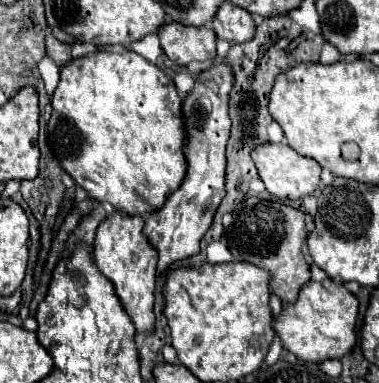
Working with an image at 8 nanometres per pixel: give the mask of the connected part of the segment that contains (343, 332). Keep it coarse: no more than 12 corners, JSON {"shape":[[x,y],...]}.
{"shape":[[308,281],[274,317],[284,349],[312,363],[356,343],[358,299]]}

